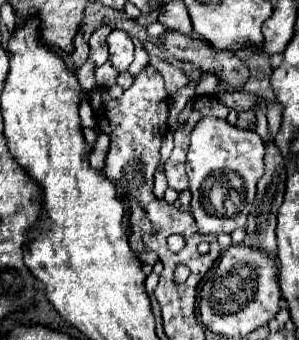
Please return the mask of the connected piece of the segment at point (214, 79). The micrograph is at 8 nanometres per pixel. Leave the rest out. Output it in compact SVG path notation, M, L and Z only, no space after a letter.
M203 71L201 81L197 83L197 95L215 95L217 89L223 85L223 79L217 73L211 71Z

